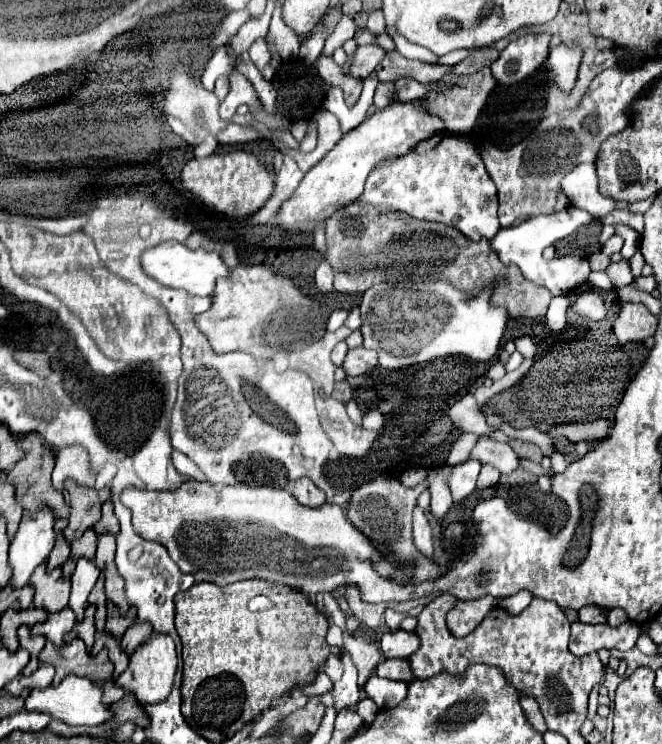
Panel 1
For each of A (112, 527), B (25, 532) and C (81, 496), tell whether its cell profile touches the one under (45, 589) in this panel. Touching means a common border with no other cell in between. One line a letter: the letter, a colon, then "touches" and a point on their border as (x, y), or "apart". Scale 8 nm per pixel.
A: apart
B: touches (34, 570)
C: apart

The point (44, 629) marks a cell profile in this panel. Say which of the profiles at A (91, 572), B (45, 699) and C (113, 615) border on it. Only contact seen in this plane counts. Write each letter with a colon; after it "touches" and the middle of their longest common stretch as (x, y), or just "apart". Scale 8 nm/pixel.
A: touches (72, 613)
B: apart
C: apart

